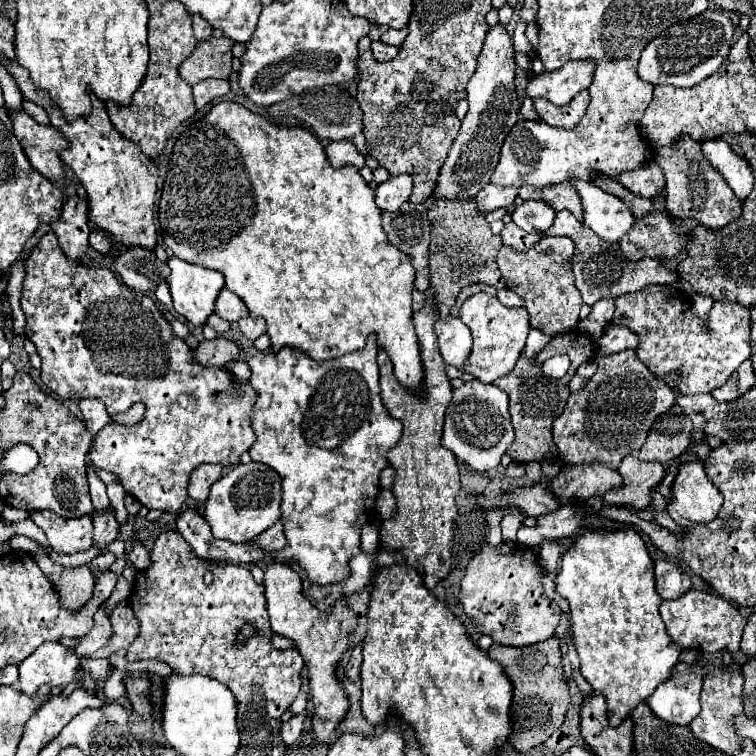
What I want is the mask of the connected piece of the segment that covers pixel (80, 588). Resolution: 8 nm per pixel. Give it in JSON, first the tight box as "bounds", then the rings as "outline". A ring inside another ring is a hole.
{"bounds":[31,547,95,611],"outline":[[[37,547],[37,551],[31,551],[33,561],[39,565],[39,569],[45,573],[45,577],[57,587],[61,593],[61,601],[67,609],[77,611],[93,593],[95,579],[89,571],[89,567],[61,567],[51,561],[51,557],[43,551],[43,547]]]}

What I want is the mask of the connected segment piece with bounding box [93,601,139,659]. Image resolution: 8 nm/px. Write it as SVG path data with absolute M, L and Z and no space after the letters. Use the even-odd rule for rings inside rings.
M123 601L123 603L119 603L113 611L111 611L111 627L113 627L113 635L111 635L111 639L109 639L109 643L101 649L101 651L97 651L93 657L97 657L97 659L101 659L101 657L109 657L111 653L115 653L115 651L119 651L119 649L127 649L131 643L133 643L133 639L137 637L137 633L139 633L139 621L135 619L135 615L133 615L133 609Z

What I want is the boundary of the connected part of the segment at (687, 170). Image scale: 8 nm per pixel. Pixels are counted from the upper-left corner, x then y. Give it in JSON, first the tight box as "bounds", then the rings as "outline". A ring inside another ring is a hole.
{"bounds":[657,137,741,229],"outline":[[[681,137],[677,139],[677,143],[661,147],[657,151],[657,163],[661,165],[667,179],[667,211],[675,219],[695,219],[707,229],[721,229],[741,217],[741,201],[721,177],[721,173],[709,165],[705,155],[701,153],[701,143],[689,137]]]}

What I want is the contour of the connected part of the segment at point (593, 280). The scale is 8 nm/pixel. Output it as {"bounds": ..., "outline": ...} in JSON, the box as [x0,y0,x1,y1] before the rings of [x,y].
{"bounds":[547,211,679,305],"outline":[[[559,211],[559,213],[555,215],[555,223],[551,225],[551,229],[547,229],[547,235],[549,235],[549,231],[561,231],[561,235],[565,235],[565,237],[569,237],[569,239],[575,241],[575,253],[573,253],[573,261],[571,261],[571,263],[573,263],[573,275],[575,275],[575,287],[581,291],[583,301],[585,301],[587,305],[593,305],[593,303],[597,303],[597,301],[603,299],[603,297],[613,297],[613,299],[615,299],[615,297],[625,295],[625,293],[631,293],[631,291],[641,291],[643,287],[647,287],[647,285],[651,284],[673,285],[673,287],[679,285],[679,283],[677,283],[677,273],[671,271],[671,269],[667,269],[661,261],[650,257],[641,259],[641,261],[629,261],[629,259],[621,253],[621,249],[619,249],[617,243],[607,243],[607,241],[603,241],[603,239],[597,237],[589,227],[585,227],[583,223],[579,223],[579,221],[575,219],[575,215],[571,215],[569,211]]]}

